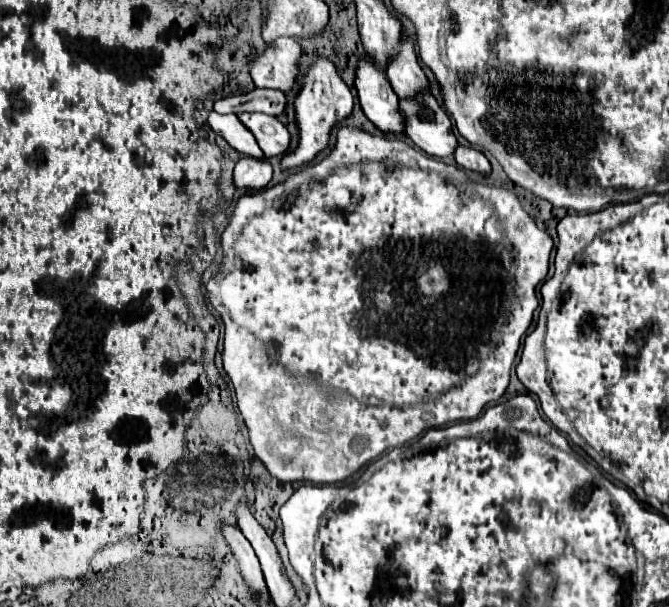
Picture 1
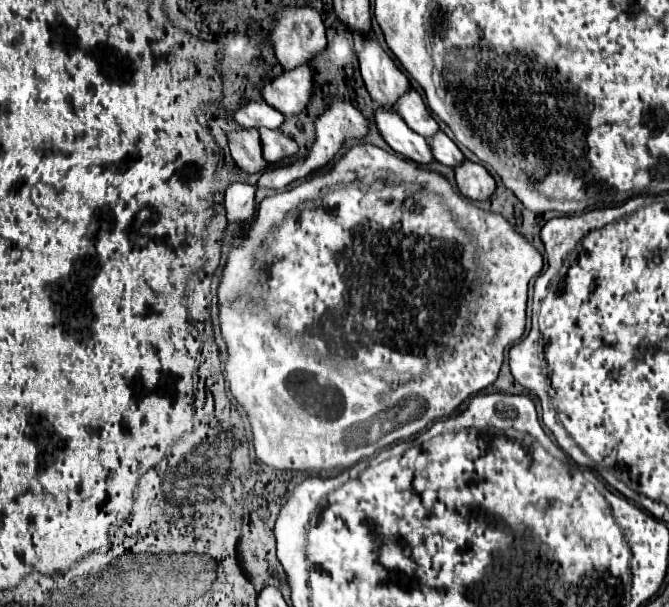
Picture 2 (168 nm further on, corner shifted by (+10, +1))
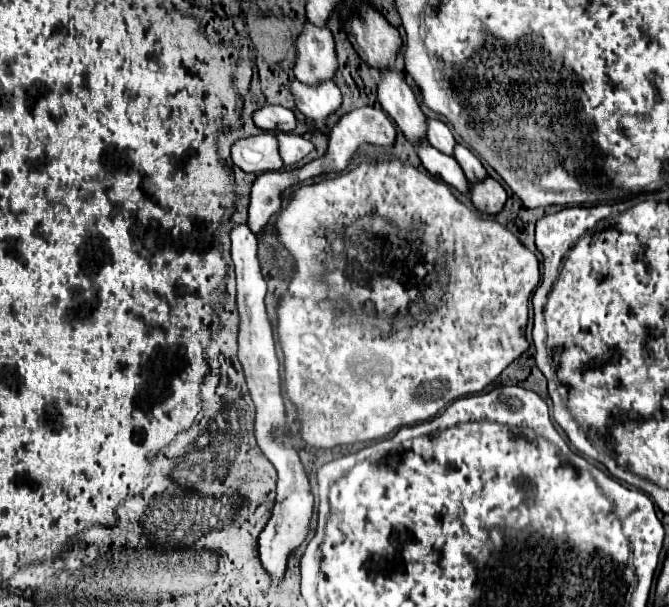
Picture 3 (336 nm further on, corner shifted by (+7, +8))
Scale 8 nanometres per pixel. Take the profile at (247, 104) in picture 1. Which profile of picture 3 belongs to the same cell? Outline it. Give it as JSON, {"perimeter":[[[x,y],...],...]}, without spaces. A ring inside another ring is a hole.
{"perimeter":[[[263,106],[253,114],[253,122],[263,132],[293,132],[297,118],[283,106]]]}

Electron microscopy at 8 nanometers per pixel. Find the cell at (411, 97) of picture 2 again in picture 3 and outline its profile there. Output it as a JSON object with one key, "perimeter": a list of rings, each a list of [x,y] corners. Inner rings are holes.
{"perimeter":[[[429,120],[427,140],[429,140],[429,144],[431,144],[433,148],[437,148],[439,152],[453,156],[453,150],[455,150],[457,140],[453,138],[451,130],[449,130],[443,122],[439,122],[439,120]]]}

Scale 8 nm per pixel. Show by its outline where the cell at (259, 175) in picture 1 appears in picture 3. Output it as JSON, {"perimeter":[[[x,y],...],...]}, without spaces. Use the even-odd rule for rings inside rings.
{"perimeter":[[[247,224],[235,226],[231,230],[231,256],[237,272],[237,310],[239,310],[239,360],[245,370],[247,386],[251,398],[257,408],[255,418],[255,438],[261,452],[269,458],[269,462],[277,468],[277,502],[273,508],[273,516],[259,534],[259,554],[265,570],[269,572],[273,582],[281,582],[285,574],[285,564],[289,554],[299,548],[299,544],[309,534],[309,522],[313,514],[313,494],[309,476],[299,458],[299,450],[291,442],[291,430],[285,420],[285,404],[281,396],[281,378],[279,378],[279,358],[273,340],[273,328],[265,312],[265,292],[267,284],[261,276],[261,266],[257,258],[257,238],[249,230]]]}

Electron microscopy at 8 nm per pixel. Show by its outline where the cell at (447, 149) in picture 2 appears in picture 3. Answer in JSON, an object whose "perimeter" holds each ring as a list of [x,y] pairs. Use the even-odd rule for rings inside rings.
{"perimeter":[[[457,144],[455,146],[455,160],[461,164],[469,182],[481,182],[481,180],[487,178],[487,172],[485,172],[481,160],[469,148]]]}

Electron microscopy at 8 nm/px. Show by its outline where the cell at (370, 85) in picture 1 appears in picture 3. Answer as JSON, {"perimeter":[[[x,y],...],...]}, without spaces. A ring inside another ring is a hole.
{"perimeter":[[[427,142],[419,144],[417,148],[417,154],[423,162],[423,166],[427,168],[427,172],[435,178],[441,178],[445,184],[453,186],[455,190],[459,190],[461,194],[469,194],[469,182],[459,166],[459,162],[453,158],[453,156],[447,156],[447,154],[439,154],[433,146],[429,146]]]}

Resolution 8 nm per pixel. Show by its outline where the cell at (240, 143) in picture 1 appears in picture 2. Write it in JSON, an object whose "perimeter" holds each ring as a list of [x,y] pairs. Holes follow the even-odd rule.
{"perimeter":[[[240,129],[228,133],[228,147],[232,153],[232,159],[248,173],[256,173],[268,163],[262,157],[260,139],[256,129]]]}

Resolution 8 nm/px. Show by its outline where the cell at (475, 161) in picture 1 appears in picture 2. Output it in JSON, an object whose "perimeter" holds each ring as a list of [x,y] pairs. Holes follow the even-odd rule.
{"perimeter":[[[464,161],[460,165],[454,167],[456,173],[456,183],[458,183],[458,191],[474,201],[484,201],[492,195],[492,191],[496,189],[494,177],[486,171],[486,167],[472,163],[472,161]]]}

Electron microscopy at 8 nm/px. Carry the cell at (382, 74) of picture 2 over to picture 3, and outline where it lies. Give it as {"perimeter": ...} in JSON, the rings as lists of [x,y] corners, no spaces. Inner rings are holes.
{"perimeter":[[[393,68],[379,72],[379,102],[409,142],[427,140],[427,116],[421,112],[411,86]]]}

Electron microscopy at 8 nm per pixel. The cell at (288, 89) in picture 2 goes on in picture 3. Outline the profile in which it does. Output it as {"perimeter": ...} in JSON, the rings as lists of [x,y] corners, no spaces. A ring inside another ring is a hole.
{"perimeter":[[[297,80],[291,82],[291,92],[295,96],[297,108],[305,114],[309,120],[327,120],[333,112],[341,108],[341,92],[335,86],[335,82],[323,82],[317,88],[303,86]]]}

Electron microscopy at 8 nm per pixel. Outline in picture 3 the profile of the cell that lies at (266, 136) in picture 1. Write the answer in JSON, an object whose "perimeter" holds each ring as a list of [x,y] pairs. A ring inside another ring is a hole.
{"perimeter":[[[277,134],[277,138],[279,138],[279,152],[285,166],[295,166],[311,150],[315,150],[311,140],[305,140],[303,136],[297,134]]]}

